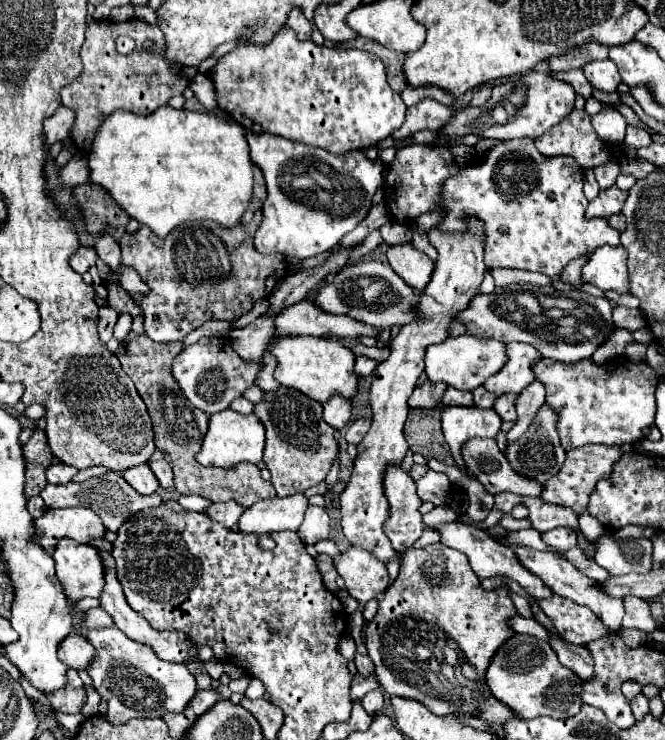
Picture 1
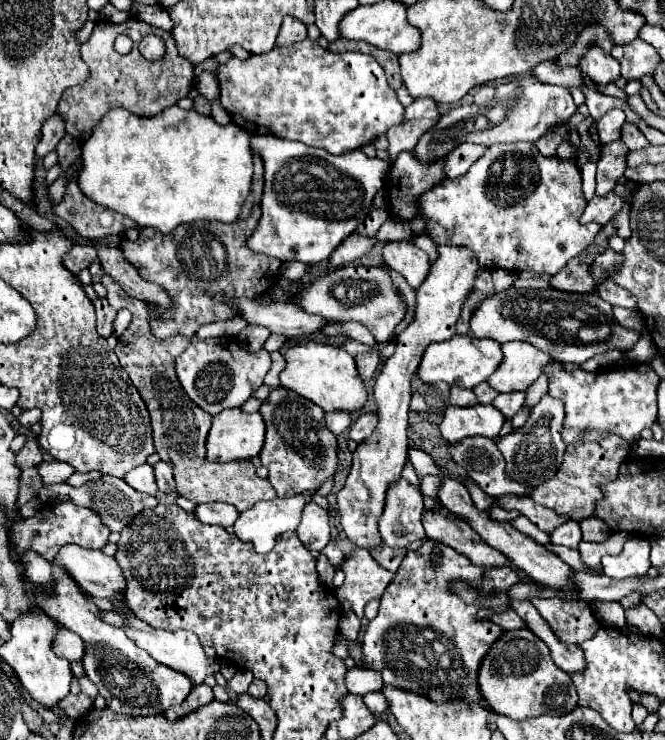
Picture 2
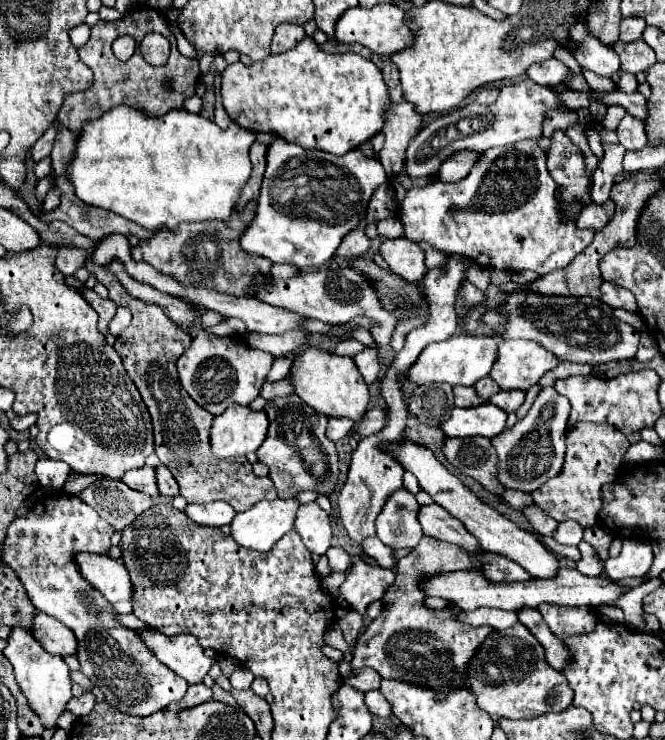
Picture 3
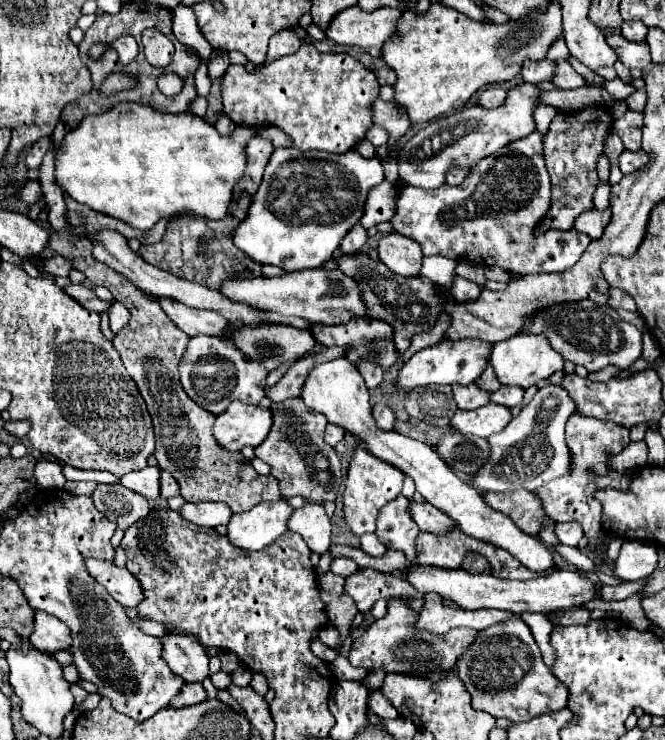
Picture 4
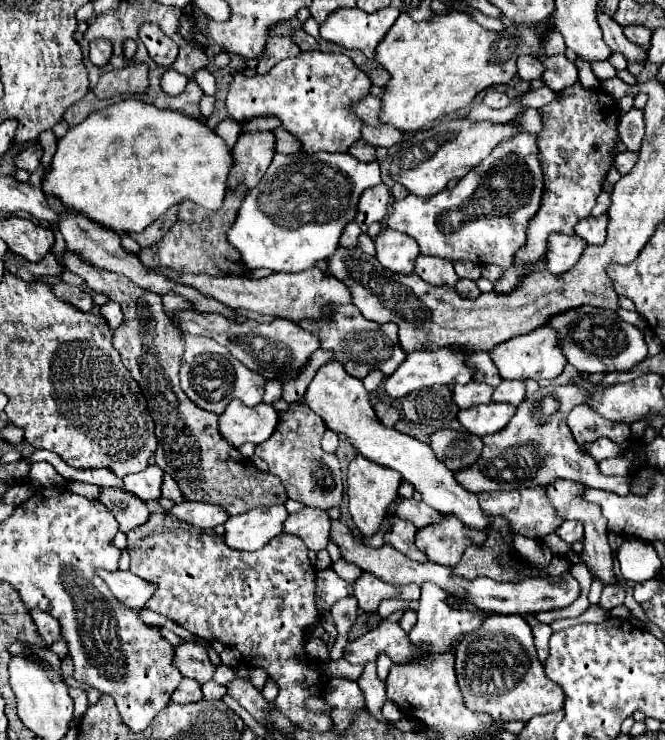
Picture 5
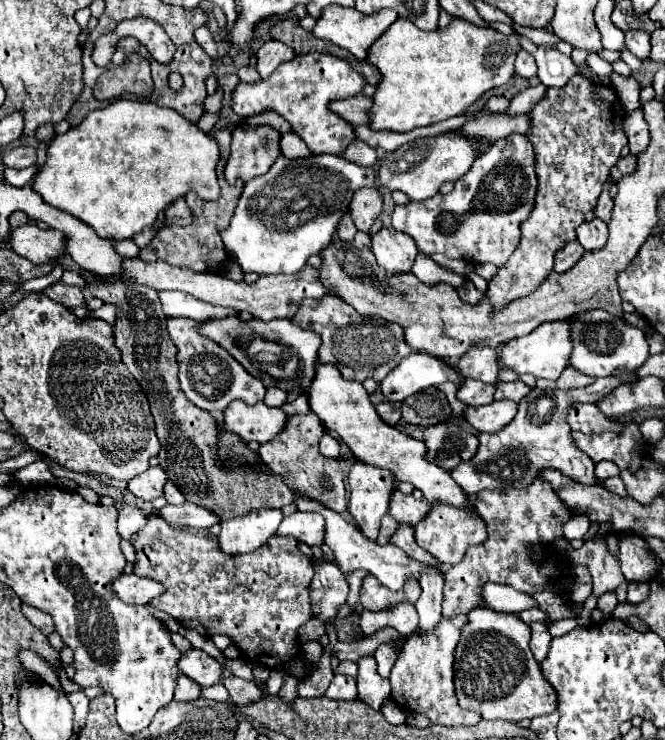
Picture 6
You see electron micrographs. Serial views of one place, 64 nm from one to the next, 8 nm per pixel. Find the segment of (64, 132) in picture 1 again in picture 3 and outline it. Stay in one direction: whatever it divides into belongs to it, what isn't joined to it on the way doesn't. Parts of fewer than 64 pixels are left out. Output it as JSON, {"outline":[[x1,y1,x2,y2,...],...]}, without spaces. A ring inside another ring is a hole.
{"outline":[[52,126,52,128,48,128,46,134,44,134,44,136,32,146,32,150,30,150,30,158,32,158,34,162,40,162,42,158,50,156,50,150,52,150,54,138,56,138,56,128]]}

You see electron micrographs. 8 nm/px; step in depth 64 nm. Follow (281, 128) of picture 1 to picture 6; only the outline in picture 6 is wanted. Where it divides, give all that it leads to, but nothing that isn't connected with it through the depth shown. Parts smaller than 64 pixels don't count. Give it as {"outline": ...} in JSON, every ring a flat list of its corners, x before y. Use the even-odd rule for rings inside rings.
{"outline":[[310,52,284,62,276,68,276,72,272,72,268,80,260,80,256,84,240,82,232,94,232,110,242,118,260,114,262,110,274,110,292,124,294,132,306,142,312,154,342,156,346,146,356,138,354,128,340,116,330,112,328,104,332,100,342,100,358,94,364,84,364,78,354,72,346,60,330,54]]}

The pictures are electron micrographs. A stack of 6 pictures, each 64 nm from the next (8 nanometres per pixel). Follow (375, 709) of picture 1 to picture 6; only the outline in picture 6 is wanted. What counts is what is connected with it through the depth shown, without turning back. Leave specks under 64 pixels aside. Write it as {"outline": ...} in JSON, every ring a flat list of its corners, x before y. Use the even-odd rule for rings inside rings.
{"outline":[[388,702,384,708,382,708,382,714,386,716,386,720,390,724,404,724,406,722,406,712,396,704,396,702]]}

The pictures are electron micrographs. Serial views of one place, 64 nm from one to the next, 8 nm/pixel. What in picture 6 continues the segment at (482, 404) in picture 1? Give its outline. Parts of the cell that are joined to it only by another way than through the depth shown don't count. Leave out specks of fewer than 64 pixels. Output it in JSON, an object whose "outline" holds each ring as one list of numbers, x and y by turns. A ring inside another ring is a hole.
{"outline":[[472,348,468,356,460,356,458,370,464,378,480,382,498,382,498,354,494,348]]}

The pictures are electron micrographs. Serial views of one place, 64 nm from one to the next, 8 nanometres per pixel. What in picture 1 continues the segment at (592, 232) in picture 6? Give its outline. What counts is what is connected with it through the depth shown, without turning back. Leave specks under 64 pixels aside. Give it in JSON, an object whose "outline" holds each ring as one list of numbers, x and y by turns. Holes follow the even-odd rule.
{"outline":[[612,186,608,190,602,190,586,208,586,216,588,218,608,218,612,214,620,214,624,200,626,200,628,192]]}

